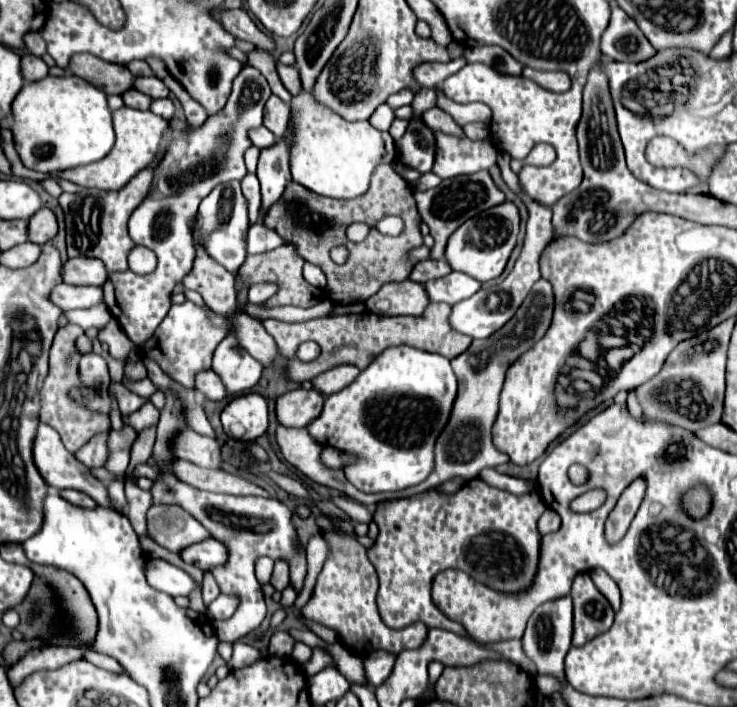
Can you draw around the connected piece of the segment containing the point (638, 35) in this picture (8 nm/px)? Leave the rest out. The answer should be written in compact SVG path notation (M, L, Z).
M619 6L611 10L611 20L601 36L599 48L603 52L603 62L611 62L607 56L621 62L643 62L655 54L655 48L643 36L635 20L629 18Z

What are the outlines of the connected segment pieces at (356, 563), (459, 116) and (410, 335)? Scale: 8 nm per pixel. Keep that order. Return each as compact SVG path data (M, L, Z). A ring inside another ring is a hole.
M333 518L333 522L341 528L341 532L339 534L323 532L323 536L333 548L333 554L325 562L317 578L315 592L307 602L307 606L301 610L301 614L309 620L315 620L319 624L325 624L337 630L341 642L357 656L365 656L371 650L379 650L379 648L389 650L393 654L399 654L401 650L407 650L407 648L419 648L427 636L427 626L421 622L413 622L401 630L393 630L385 626L375 604L379 580L373 564L367 558L367 548L363 548L357 540L353 540L351 536L353 524L341 522L337 518Z
M439 86L435 88L435 92L437 92L437 108L447 112L457 122L457 126L463 128L469 122L485 122L485 124L491 122L491 108L489 106L485 106L485 104L457 104L457 102L449 100L441 92Z
M429 304L421 316L381 316L373 312L365 314L347 314L347 316L327 316L327 318L315 318L299 324L287 324L281 320L265 320L267 332L277 338L280 354L286 358L285 378L291 382L303 382L303 380L313 380L325 370L331 370L333 366L341 364L353 364L359 370L365 370L375 356L379 356L385 348L407 344L419 350L429 350L443 354L445 358L455 358L461 352L465 352L471 344L471 338L465 334L455 332L449 326L449 304ZM403 318L403 320L401 320ZM407 318L407 320L405 320ZM305 340L313 340L321 346L321 354L313 362L301 362L295 360L297 346Z

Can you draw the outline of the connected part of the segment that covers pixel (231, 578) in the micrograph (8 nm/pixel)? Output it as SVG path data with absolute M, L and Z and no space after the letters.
M159 472L153 488L153 502L155 504L179 504L183 506L195 520L199 520L209 536L215 540L221 540L225 548L229 548L229 564L223 564L210 569L219 584L221 594L229 596L241 596L239 604L239 618L235 622L235 616L231 616L225 622L215 622L215 634L221 642L237 642L245 634L259 628L259 624L265 618L265 604L263 596L255 596L255 558L269 556L273 560L285 560L289 564L289 578L293 590L299 594L303 588L305 572L307 572L307 560L305 560L305 548L299 542L297 530L291 522L293 512L281 504L275 498L257 498L257 496L231 496L231 494L213 494L205 490L197 490L185 482L179 482L171 478L167 472Z

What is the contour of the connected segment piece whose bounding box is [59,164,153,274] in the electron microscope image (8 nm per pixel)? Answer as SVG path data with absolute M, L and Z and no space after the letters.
M153 164L151 168L145 168L145 172L137 172L137 176L121 188L121 192L105 192L97 188L83 188L77 194L61 194L59 206L65 214L65 226L67 226L67 252L69 258L75 256L87 256L103 260L107 272L125 272L127 256L133 250L133 240L127 232L127 220L145 200L145 192L149 192L149 184L153 182Z

